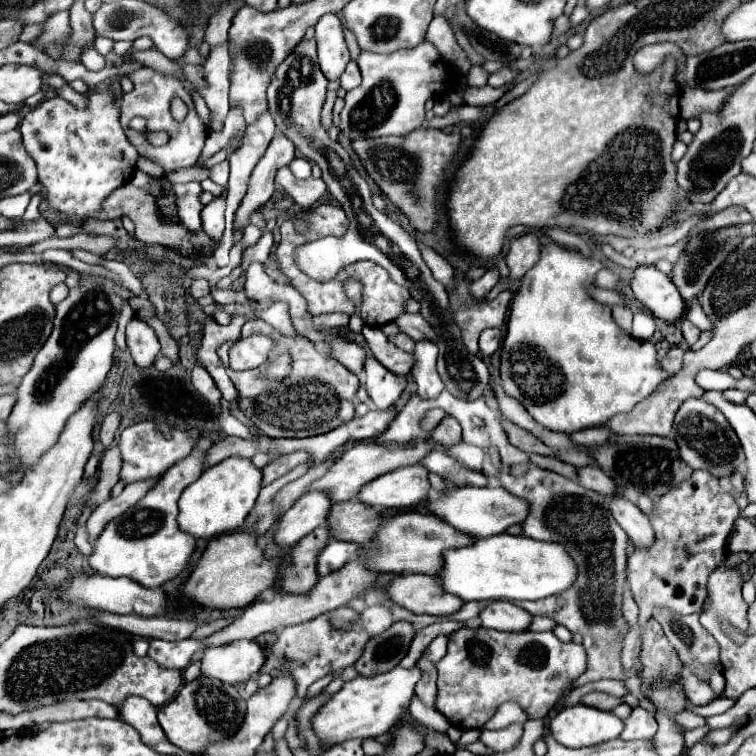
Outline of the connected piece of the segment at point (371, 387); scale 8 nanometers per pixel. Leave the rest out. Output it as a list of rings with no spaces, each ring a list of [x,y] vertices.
[[[369,357],[365,359],[365,375],[367,375],[367,393],[371,397],[371,405],[377,411],[385,411],[389,409],[401,395],[401,391],[405,389],[407,381],[403,375],[391,375],[391,371],[387,371],[385,367],[381,367],[381,363],[377,363],[377,359]]]

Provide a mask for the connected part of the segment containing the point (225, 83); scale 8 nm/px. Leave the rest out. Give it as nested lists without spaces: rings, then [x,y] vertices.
[[[227,43],[221,47],[215,47],[205,63],[201,65],[203,77],[207,81],[205,87],[197,87],[195,91],[205,99],[207,107],[211,109],[211,129],[221,131],[223,129],[223,119],[229,111],[227,103],[227,93],[229,93],[229,71],[231,71],[231,61],[229,61],[229,51]]]

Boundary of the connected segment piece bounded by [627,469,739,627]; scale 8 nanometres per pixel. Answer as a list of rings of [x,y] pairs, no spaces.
[[[697,469],[689,479],[671,487],[665,495],[661,495],[655,501],[653,511],[649,515],[649,521],[655,529],[655,541],[647,549],[637,549],[637,547],[629,549],[627,557],[627,583],[631,583],[629,587],[639,605],[639,621],[637,621],[639,627],[643,627],[651,619],[655,607],[667,607],[681,615],[701,611],[701,605],[707,597],[709,573],[725,559],[727,555],[725,541],[733,529],[735,519],[739,517],[739,505],[735,503],[733,495],[725,491],[719,483],[721,483],[719,477],[711,475],[709,471]]]

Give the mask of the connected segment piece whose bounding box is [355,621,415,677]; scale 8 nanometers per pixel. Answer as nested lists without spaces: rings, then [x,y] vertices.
[[[397,621],[381,635],[373,637],[367,645],[355,669],[363,677],[373,677],[377,673],[385,673],[399,665],[399,661],[407,655],[409,643],[415,637],[415,629],[409,621]]]

